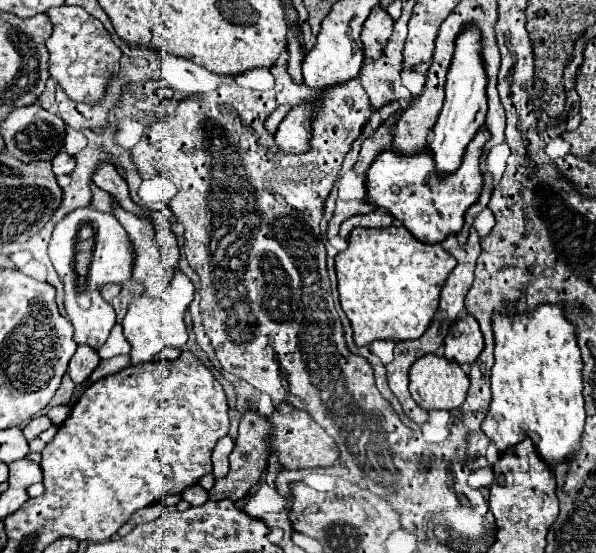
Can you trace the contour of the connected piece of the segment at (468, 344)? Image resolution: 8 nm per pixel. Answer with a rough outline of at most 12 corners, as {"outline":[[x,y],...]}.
{"outline":[[473,316],[457,318],[445,336],[445,358],[473,364],[483,334]]}

